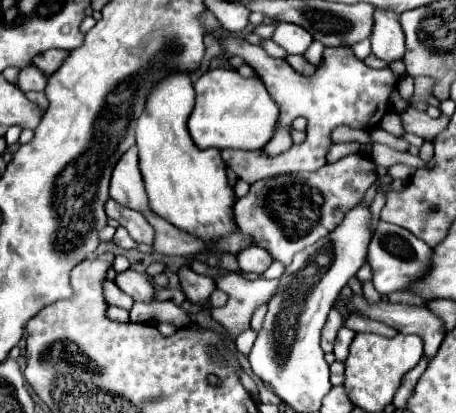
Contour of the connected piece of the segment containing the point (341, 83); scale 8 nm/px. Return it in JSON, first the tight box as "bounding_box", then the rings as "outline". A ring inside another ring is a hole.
{"bounding_box":[218,36,396,184],"outline":[[[220,36],[218,42],[224,42],[226,56],[240,56],[248,66],[254,68],[256,76],[266,84],[266,90],[280,102],[280,110],[292,110],[308,120],[308,138],[304,144],[294,144],[288,152],[268,158],[260,150],[256,152],[238,152],[238,150],[222,150],[222,160],[236,172],[236,176],[248,184],[258,180],[268,180],[280,174],[294,172],[314,172],[326,164],[326,152],[332,144],[330,134],[336,126],[348,124],[352,128],[370,130],[380,124],[384,114],[390,108],[390,90],[396,84],[396,76],[390,68],[372,70],[368,68],[352,48],[326,48],[324,60],[318,66],[312,78],[304,78],[296,74],[286,60],[268,56],[260,46],[252,46],[238,36]]]}

